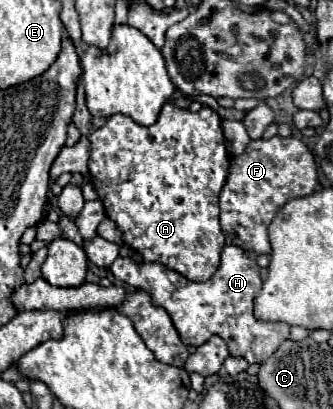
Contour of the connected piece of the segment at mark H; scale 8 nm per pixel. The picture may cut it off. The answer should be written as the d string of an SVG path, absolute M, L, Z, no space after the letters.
M227 245L223 249L217 273L205 283L193 283L161 263L135 263L131 257L117 257L109 269L129 287L147 291L153 303L169 313L185 345L199 347L207 343L211 335L219 335L227 343L231 355L239 355L247 363L265 363L279 345L289 339L287 323L261 321L253 315L253 299L261 291L259 265L237 245Z

